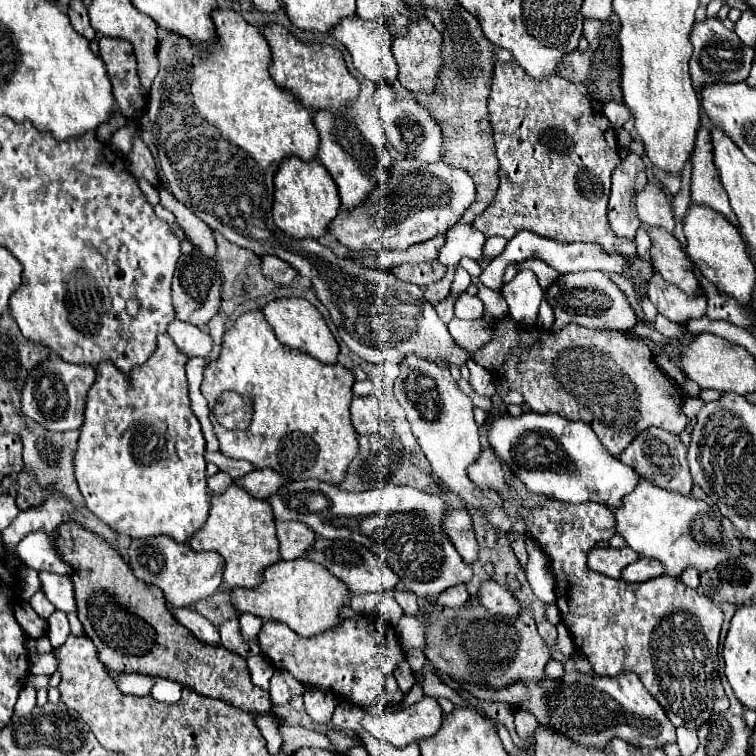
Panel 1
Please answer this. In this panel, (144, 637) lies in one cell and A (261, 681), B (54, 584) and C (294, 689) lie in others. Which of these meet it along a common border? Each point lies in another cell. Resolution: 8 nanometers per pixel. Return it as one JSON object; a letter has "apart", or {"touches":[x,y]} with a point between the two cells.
{"A":{"touches":[250,678]},"B":{"touches":[73,592]},"C":{"touches":[269,698]}}

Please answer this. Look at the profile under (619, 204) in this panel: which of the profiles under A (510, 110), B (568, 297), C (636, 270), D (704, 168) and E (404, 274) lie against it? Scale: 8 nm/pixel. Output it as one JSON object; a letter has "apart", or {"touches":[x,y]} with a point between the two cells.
{"A":{"touches":[607,206]},"B":"apart","C":"apart","D":"apart","E":"apart"}

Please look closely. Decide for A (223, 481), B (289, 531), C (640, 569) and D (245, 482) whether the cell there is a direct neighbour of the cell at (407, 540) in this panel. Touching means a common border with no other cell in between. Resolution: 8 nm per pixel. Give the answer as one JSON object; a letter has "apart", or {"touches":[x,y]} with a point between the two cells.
{"A":"apart","B":{"touches":[299,523]},"C":"apart","D":{"touches":[276,491]}}

